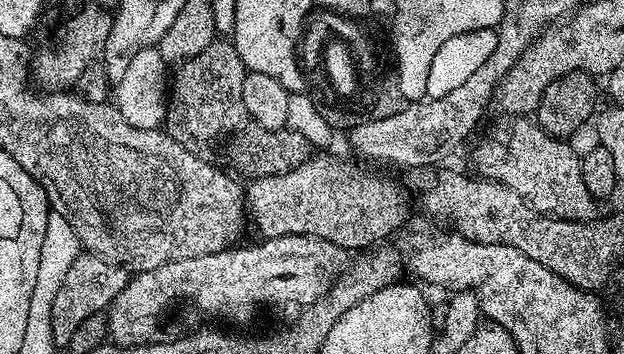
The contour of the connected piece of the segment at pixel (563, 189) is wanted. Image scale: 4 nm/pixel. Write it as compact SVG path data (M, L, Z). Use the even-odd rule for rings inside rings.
M504 116L501 117L500 120L501 122L494 123L493 126L485 132L484 139L482 139L481 142L478 143L472 150L472 162L476 165L475 173L487 181L501 182L502 184L506 184L506 188L514 188L514 192L518 192L518 196L522 196L522 200L526 200L529 206L532 207L533 211L541 216L551 216L553 218L575 218L577 220L591 219L593 214L588 205L593 205L594 199L592 195L588 193L588 189L586 188L586 180L582 180L582 168L580 167L582 158L579 153L576 155L575 148L571 146L573 143L568 140L554 138L551 134L545 134L535 121L527 122L530 120L524 116L517 118L512 116Z

